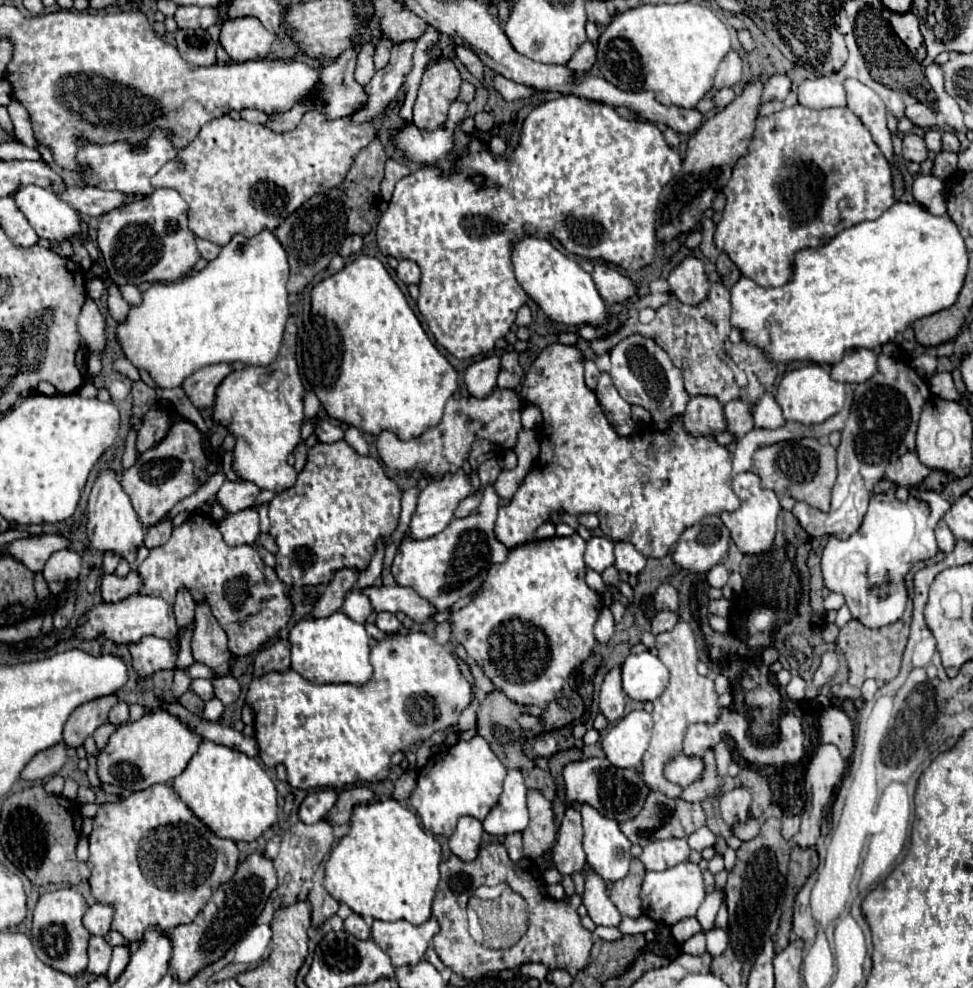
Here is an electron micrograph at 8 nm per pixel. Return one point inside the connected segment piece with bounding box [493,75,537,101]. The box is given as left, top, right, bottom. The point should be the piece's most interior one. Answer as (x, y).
(510, 90)

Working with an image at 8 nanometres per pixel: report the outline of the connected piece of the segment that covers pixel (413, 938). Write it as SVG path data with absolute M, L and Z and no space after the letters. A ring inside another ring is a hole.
M435 919L423 925L411 925L407 921L373 921L373 941L391 957L393 967L415 965L425 955L429 941L439 933Z

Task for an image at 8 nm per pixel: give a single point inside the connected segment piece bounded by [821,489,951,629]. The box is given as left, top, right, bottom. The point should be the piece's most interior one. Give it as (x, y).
(869, 569)

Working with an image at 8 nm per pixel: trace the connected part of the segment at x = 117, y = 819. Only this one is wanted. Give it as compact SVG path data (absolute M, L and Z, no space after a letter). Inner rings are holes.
M153 785L149 789L143 789L143 791L137 791L133 793L131 797L127 797L125 801L115 801L115 803L103 803L99 805L99 811L97 815L93 817L93 833L89 835L89 849L91 849L91 855L87 859L87 867L91 869L91 877L89 877L89 885L91 885L91 895L99 901L99 903L107 903L115 909L115 917L113 917L113 923L111 923L111 929L119 931L129 943L131 941L139 941L143 937L143 931L147 927L159 927L163 931L171 929L171 927L177 927L181 923L191 923L197 913L207 905L207 901L211 899L211 895L225 883L233 877L235 873L235 867L239 863L239 851L237 851L237 845L231 841L231 839L221 839L217 837L199 817L193 815L193 811L185 805L185 801L177 795L177 791L173 789L173 785Z

